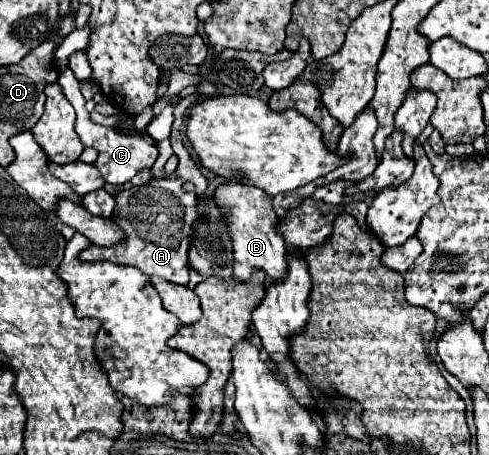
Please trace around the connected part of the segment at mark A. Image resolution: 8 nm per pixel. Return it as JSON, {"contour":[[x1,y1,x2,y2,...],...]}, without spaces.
{"contour":[[160,179,140,187,124,189,116,195,112,219,126,231,126,241,114,247,90,245,82,251,84,261,110,261,140,269,148,277,160,277,176,285,188,285,190,267,186,263,186,247,190,247,190,231,198,221,196,193,184,189,184,179]]}

